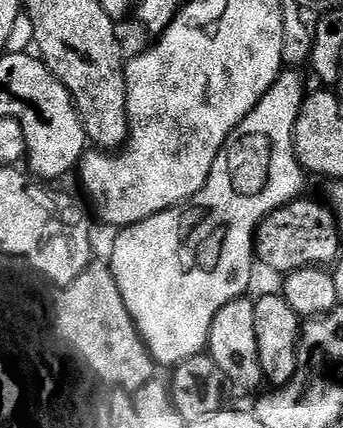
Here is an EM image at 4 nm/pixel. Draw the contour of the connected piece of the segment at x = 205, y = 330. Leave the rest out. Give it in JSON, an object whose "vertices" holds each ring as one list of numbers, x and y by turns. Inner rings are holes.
{"vertices":[[298,68,283,69,282,75,274,81,272,88,268,88,268,92,264,92,260,104,256,104,256,108,252,108,250,115,230,133,228,140,222,146,222,150,216,156,216,160,212,164,212,172,208,176,204,188,200,188,200,192,196,192,196,196,192,196,187,202,182,202,179,206,168,208,156,216,148,216,136,224,123,226,115,233,118,235,114,238,114,247,110,250,108,265,110,271,116,276,116,284,120,288,120,296,124,296,124,304,128,308,128,312,132,316,132,320,140,332,140,336,146,341,146,346,150,349,151,358,154,359,159,367,176,367,182,362,186,362,189,358,194,358,197,354,203,353,203,351,207,349,210,341,212,320,216,320,216,312,220,312,220,308,224,308,224,304,228,304,232,300,243,297,243,295,249,291,246,289,249,288,250,281,254,278,254,266,256,267,254,235,258,233,258,225,260,225,269,214,276,212,276,208,286,206,288,203,303,197,305,190,302,189,306,186,308,175,306,171,302,169,302,165,298,163,298,157,294,151,296,116,300,116,300,108,304,104,304,100,308,93,306,78,302,73,303,71]]}

